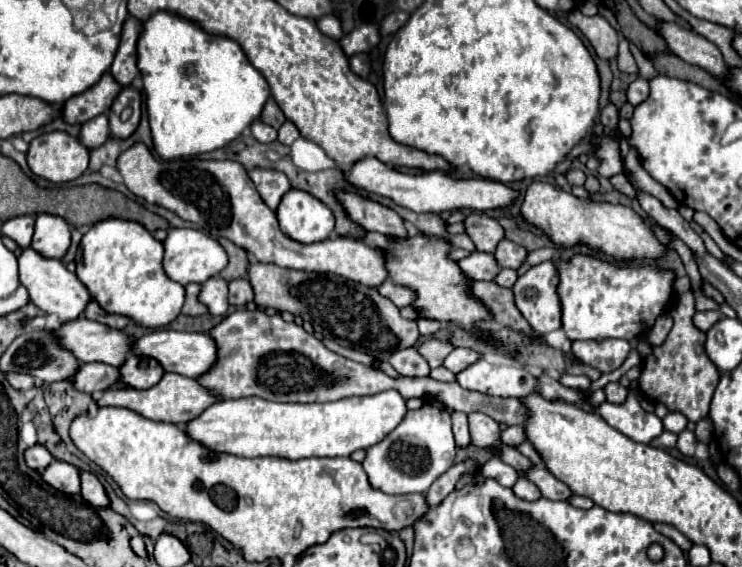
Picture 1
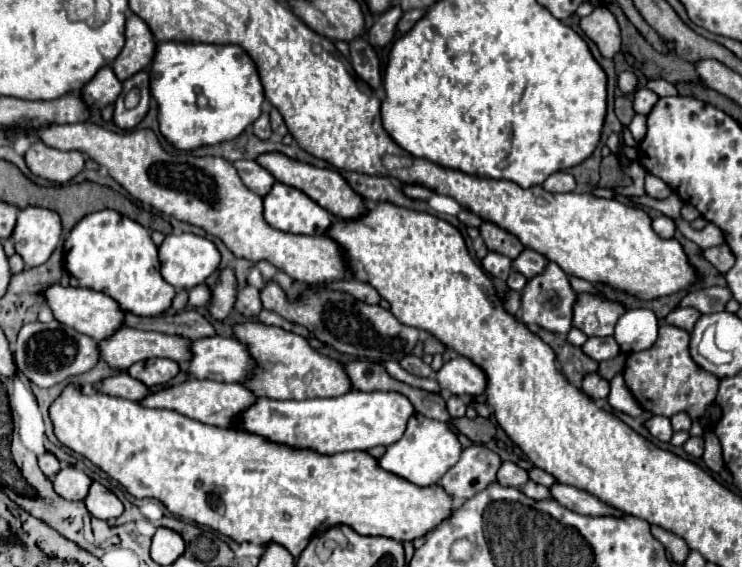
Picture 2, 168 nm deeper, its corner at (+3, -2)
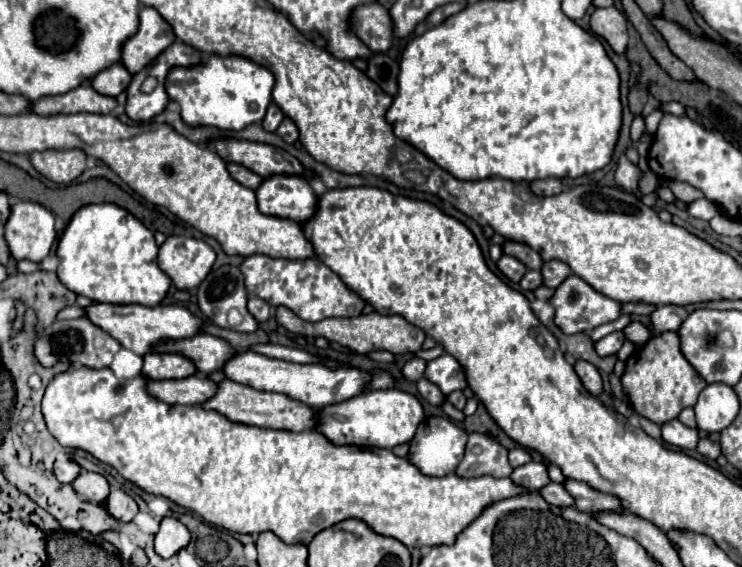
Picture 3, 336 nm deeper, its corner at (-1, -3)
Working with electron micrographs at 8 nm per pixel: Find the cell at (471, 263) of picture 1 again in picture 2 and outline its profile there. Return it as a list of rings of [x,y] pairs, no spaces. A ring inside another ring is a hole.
[[[488,252],[488,256],[482,260],[482,266],[486,272],[500,280],[508,280],[508,274],[512,272],[512,260],[498,252]]]

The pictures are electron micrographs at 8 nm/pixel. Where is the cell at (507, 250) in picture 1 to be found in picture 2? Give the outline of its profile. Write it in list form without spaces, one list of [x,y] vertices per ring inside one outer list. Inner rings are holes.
[[[526,248],[526,250],[512,262],[512,268],[518,270],[520,274],[524,274],[526,278],[534,278],[534,276],[538,276],[538,274],[544,272],[546,264],[548,264],[548,260],[546,260],[542,254]]]

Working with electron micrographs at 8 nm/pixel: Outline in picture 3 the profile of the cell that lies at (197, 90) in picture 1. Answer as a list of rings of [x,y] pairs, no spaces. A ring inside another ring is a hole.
[[[210,55],[202,65],[172,67],[166,77],[166,93],[180,105],[182,121],[190,127],[218,127],[220,131],[240,131],[262,121],[270,105],[274,75],[242,55]]]

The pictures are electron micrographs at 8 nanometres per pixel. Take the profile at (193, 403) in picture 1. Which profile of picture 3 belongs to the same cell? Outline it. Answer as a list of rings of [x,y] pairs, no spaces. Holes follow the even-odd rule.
[[[220,381],[216,383],[216,393],[202,403],[204,409],[218,411],[220,415],[228,417],[234,423],[244,423],[244,425],[254,425],[254,427],[264,427],[264,429],[288,429],[288,431],[306,431],[314,427],[314,415],[316,409],[310,409],[308,405],[294,401],[282,393],[268,393],[268,391],[258,391],[234,381]]]

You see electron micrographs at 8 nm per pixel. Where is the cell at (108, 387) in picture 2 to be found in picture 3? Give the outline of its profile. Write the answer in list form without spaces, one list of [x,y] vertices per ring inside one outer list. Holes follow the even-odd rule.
[[[192,375],[186,379],[172,379],[172,381],[148,381],[146,389],[152,397],[164,403],[200,405],[214,395],[216,383],[206,379],[204,375]]]

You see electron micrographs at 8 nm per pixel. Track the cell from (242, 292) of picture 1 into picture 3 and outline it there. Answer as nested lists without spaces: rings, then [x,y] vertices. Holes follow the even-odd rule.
[[[248,297],[248,311],[258,323],[262,323],[270,317],[270,305],[260,297]]]

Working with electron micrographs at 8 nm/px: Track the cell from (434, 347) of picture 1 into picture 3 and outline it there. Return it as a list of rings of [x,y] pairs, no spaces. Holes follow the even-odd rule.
[[[414,357],[410,359],[406,365],[404,365],[404,375],[410,379],[410,381],[416,381],[420,379],[420,375],[424,375],[424,369],[426,369],[426,361],[420,359],[420,357]]]

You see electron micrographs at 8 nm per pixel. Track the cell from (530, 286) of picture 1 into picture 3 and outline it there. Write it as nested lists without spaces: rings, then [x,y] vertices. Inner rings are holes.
[[[568,275],[554,291],[554,295],[550,297],[550,305],[554,307],[554,323],[566,333],[588,333],[594,327],[602,325],[602,323],[610,323],[616,321],[620,317],[620,303],[594,291],[586,281],[582,281],[576,275]]]

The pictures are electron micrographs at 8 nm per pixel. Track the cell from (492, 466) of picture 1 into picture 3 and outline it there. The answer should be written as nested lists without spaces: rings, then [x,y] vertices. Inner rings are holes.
[[[534,461],[516,467],[512,471],[510,479],[512,479],[514,485],[530,489],[530,491],[538,491],[540,487],[544,487],[544,483],[550,483],[548,473],[546,473],[546,465],[544,463],[534,463]]]

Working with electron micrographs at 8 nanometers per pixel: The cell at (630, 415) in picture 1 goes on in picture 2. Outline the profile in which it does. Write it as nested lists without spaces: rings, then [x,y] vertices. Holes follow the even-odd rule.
[[[652,416],[650,420],[646,420],[644,426],[650,430],[650,434],[654,438],[658,438],[662,442],[670,442],[670,438],[674,434],[672,426],[670,426],[670,418],[666,418],[666,416]]]

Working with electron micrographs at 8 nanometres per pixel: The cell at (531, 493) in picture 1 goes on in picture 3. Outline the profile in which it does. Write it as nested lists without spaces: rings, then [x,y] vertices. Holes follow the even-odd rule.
[[[548,483],[538,493],[546,503],[556,505],[556,507],[568,507],[574,503],[574,499],[568,495],[568,491],[560,483]]]

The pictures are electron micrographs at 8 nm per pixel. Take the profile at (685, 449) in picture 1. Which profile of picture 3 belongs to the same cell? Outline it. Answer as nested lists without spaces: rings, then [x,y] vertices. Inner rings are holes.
[[[704,437],[704,439],[698,441],[696,451],[698,451],[700,455],[708,457],[708,459],[716,459],[716,457],[720,455],[720,443],[718,443],[718,441],[712,441],[712,439],[708,439],[708,437]]]

